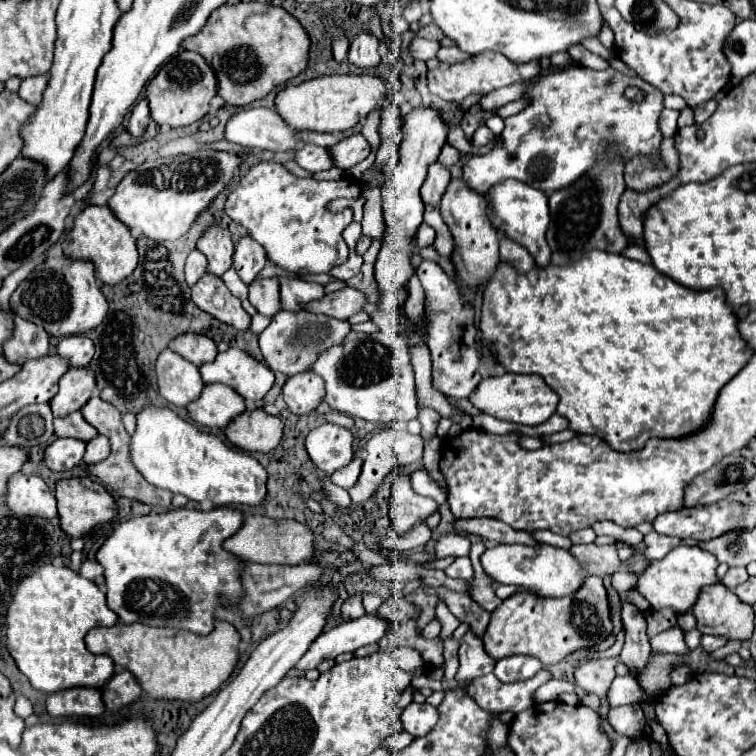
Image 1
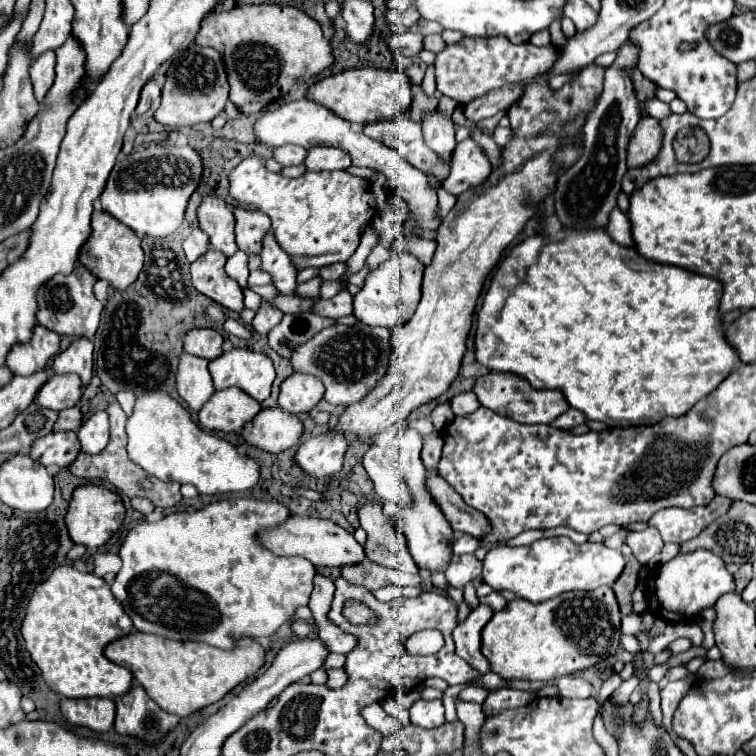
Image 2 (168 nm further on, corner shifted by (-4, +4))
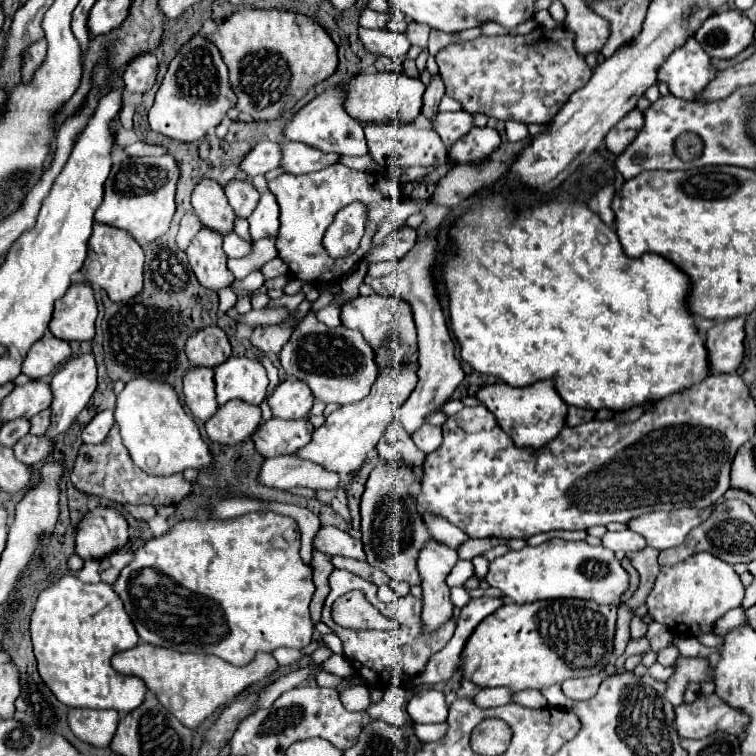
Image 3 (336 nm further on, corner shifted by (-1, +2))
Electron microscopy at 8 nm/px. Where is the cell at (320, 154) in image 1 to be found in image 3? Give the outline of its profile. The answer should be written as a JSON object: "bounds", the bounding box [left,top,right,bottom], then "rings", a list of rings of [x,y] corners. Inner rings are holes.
{"bounds":[241,140,283,178],"rings":[[[267,140],[257,142],[253,146],[253,150],[245,156],[241,168],[249,178],[253,178],[257,174],[265,174],[265,172],[277,168],[279,162],[281,162],[281,156],[283,156],[281,154],[281,144],[267,142]]]}

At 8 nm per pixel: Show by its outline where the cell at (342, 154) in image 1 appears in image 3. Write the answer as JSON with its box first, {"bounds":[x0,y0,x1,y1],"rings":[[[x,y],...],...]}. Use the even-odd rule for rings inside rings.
{"bounds":[281,142,339,174],"rings":[[[285,142],[283,144],[283,160],[281,166],[289,174],[307,174],[323,170],[331,164],[337,164],[339,156],[321,152],[317,148],[309,148],[299,142]]]}

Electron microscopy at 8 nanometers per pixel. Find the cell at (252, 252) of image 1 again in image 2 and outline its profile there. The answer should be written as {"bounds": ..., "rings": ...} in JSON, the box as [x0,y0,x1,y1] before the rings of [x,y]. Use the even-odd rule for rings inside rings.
{"bounds":[234,206,270,254],"rings":[[[236,206],[234,208],[236,218],[236,244],[246,254],[260,252],[260,238],[270,228],[270,218],[262,214],[260,210]]]}

